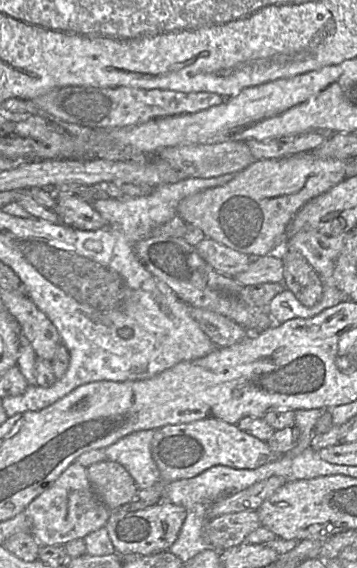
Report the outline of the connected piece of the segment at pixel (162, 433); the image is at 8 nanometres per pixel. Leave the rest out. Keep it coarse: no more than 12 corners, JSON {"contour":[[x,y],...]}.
{"contour":[[214,417],[155,430],[161,481],[166,484],[212,466],[255,469],[280,457],[266,441]]}

